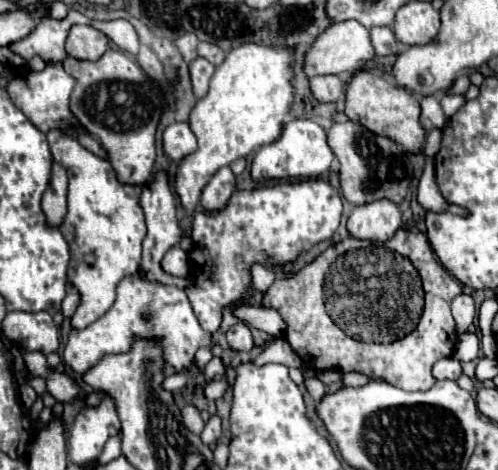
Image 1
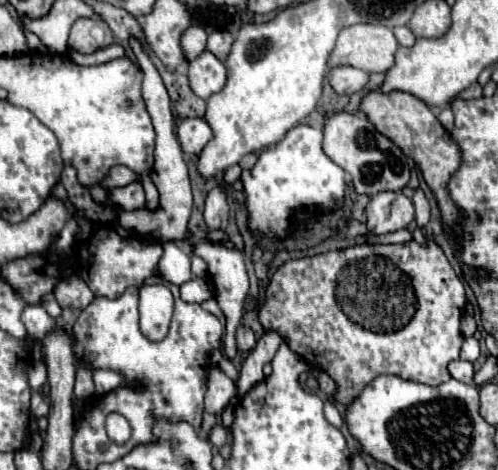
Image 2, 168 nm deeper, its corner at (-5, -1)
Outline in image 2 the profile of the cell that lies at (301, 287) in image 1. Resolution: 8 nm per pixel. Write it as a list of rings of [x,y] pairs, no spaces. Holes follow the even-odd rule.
[[[411,241],[411,243],[409,243],[409,251],[407,251],[407,243],[405,243],[405,245],[367,245],[367,243],[364,243],[362,245],[347,247],[344,251],[329,251],[329,253],[313,255],[313,257],[301,257],[301,259],[285,261],[285,263],[275,271],[275,275],[269,279],[269,283],[267,283],[267,287],[265,287],[265,301],[263,301],[263,307],[259,309],[259,321],[261,321],[263,329],[267,329],[267,331],[273,329],[273,331],[277,331],[277,333],[285,339],[285,343],[291,347],[291,351],[297,353],[305,363],[323,369],[323,371],[337,383],[337,391],[333,393],[333,401],[335,401],[335,403],[351,405],[351,401],[363,391],[363,387],[369,385],[377,375],[383,375],[383,373],[399,375],[399,377],[403,377],[403,379],[419,381],[419,383],[425,383],[425,385],[431,385],[431,387],[437,387],[437,385],[449,381],[451,375],[449,375],[447,365],[459,357],[461,343],[463,343],[463,333],[461,333],[461,329],[459,329],[459,321],[461,321],[461,317],[463,317],[463,313],[465,313],[465,303],[467,303],[467,299],[465,299],[465,287],[463,287],[461,279],[457,277],[457,273],[455,273],[453,267],[449,265],[449,261],[447,261],[447,257],[443,255],[441,247],[435,245],[433,241],[429,241],[427,247],[421,247],[417,241]],[[354,251],[355,255],[373,255],[373,251],[377,251],[377,255],[389,255],[389,259],[393,259],[393,263],[397,263],[397,267],[405,267],[405,271],[409,271],[411,287],[413,287],[413,293],[415,293],[415,297],[417,297],[417,309],[415,309],[415,315],[413,315],[413,323],[409,323],[409,327],[405,327],[405,331],[397,331],[393,334],[361,331],[361,327],[353,327],[353,323],[349,323],[349,319],[345,319],[345,315],[341,315],[341,311],[337,311],[337,303],[333,303],[333,279],[337,279],[337,271],[341,271],[341,267],[343,267],[349,259],[357,259],[357,257],[354,256]]]

